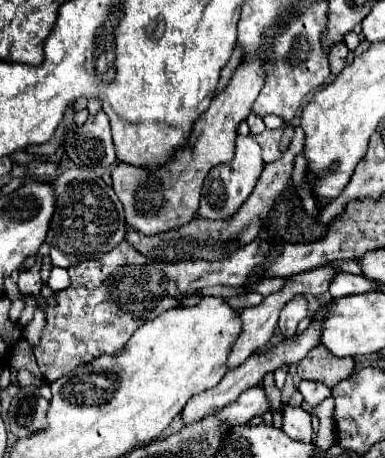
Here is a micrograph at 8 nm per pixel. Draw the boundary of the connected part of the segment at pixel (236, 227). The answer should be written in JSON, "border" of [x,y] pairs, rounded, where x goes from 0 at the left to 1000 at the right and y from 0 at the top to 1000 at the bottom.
{"border":[[[769,279],[748,328],[732,336],[732,345],[686,362],[660,419],[629,445],[618,467],[603,472],[597,480],[551,485],[551,480],[504,476],[473,502],[405,511],[405,515],[374,515],[374,511],[358,511],[348,502],[332,502],[327,528],[338,528],[338,537],[348,537],[364,555],[374,555],[384,563],[400,563],[405,572],[410,568],[416,572],[468,572],[468,568],[478,572],[478,568],[577,568],[577,563],[592,563],[603,550],[623,546],[629,537],[639,537],[644,528],[655,528],[670,515],[686,472],[701,463],[712,437],[738,415],[738,406],[753,397],[753,384],[758,384],[758,371],[764,371],[764,349],[784,332],[784,319],[790,319],[790,288],[779,279]]]}

